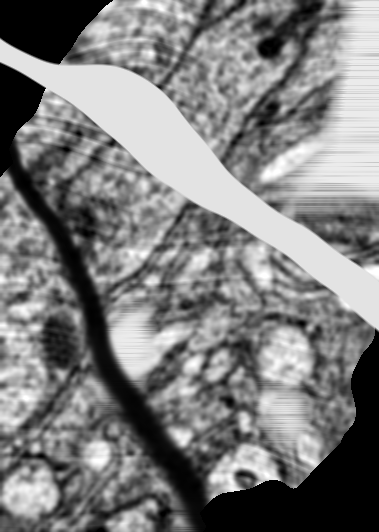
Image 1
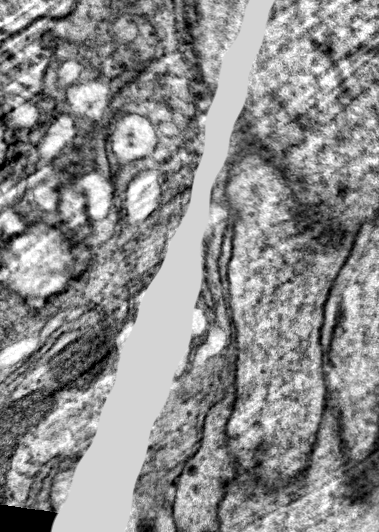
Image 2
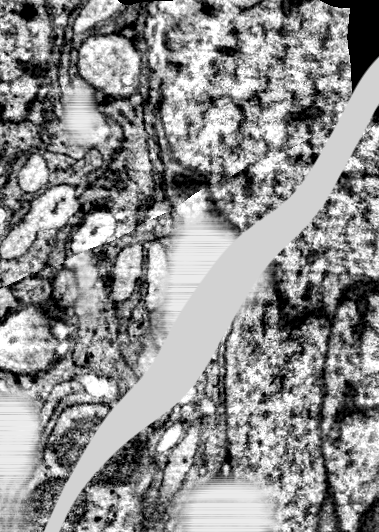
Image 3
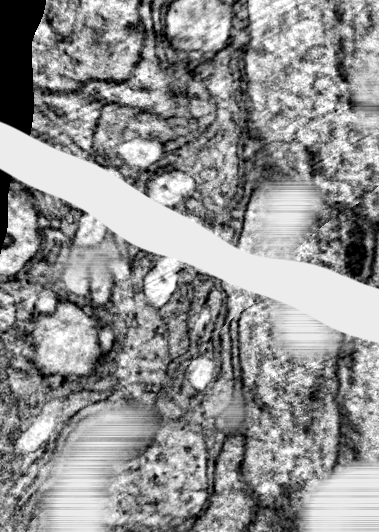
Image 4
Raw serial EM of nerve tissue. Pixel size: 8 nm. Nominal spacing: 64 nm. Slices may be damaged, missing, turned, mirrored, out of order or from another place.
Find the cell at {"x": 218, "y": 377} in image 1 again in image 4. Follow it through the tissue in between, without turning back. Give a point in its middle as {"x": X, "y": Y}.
{"x": 103, "y": 282}

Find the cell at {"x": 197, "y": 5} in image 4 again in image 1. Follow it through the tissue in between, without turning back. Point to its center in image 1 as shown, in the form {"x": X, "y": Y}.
{"x": 28, "y": 493}

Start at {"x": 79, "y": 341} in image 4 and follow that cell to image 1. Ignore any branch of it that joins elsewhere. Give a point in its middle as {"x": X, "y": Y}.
{"x": 287, "y": 356}

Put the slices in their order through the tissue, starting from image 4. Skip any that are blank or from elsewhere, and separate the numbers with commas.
4, 2, 3, 1

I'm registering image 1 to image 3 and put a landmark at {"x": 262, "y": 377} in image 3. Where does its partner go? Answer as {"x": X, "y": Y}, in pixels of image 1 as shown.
{"x": 131, "y": 216}

